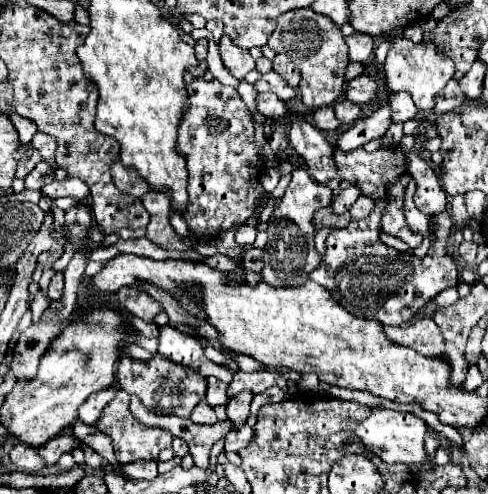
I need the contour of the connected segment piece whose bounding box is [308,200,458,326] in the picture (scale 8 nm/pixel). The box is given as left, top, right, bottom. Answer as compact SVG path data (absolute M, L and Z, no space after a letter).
M388 200L376 202L376 208L368 218L350 220L346 228L332 230L326 240L326 256L322 264L312 274L308 274L308 278L324 286L350 314L378 320L380 324L388 326L400 326L408 322L438 292L458 284L456 260L448 252L448 238L454 222L448 212L440 212L430 218L434 242L428 254L420 260L412 252L400 252L380 240L380 218L386 206Z

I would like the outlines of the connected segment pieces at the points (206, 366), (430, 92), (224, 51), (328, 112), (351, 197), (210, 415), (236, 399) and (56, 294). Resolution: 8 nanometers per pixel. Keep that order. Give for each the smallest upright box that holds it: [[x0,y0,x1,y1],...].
[[158,326,234,384],[384,38,456,110],[218,36,254,80],[312,106,340,132],[332,188,360,212],[190,402,216,424],[226,390,254,428],[48,274,64,300]]

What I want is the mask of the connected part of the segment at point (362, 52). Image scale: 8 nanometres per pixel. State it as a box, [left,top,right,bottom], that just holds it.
[346,32,374,64]

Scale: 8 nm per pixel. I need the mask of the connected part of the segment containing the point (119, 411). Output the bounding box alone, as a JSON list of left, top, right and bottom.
[96,390,172,464]

